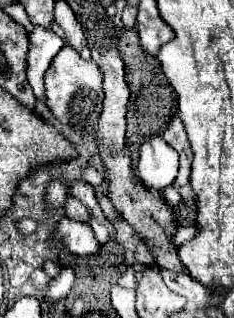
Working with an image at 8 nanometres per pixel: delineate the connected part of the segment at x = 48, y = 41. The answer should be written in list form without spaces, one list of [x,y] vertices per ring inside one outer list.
[[[35,27],[35,31],[29,33],[29,59],[27,59],[27,65],[29,65],[29,67],[27,67],[27,79],[29,79],[29,85],[31,85],[31,89],[33,89],[33,93],[35,93],[35,97],[41,99],[43,103],[45,103],[43,75],[45,75],[45,71],[49,69],[53,57],[63,49],[63,45],[65,45],[63,39],[61,39],[59,35],[55,35],[53,31],[45,29],[45,27]]]

